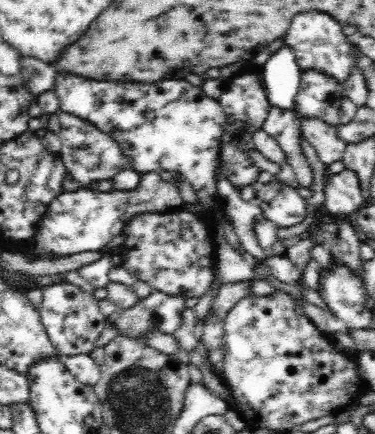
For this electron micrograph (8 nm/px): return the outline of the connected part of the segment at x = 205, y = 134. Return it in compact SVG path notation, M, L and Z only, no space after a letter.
M57 74L55 80L55 94L61 102L61 112L79 116L81 120L87 120L97 130L109 134L119 148L123 150L123 158L129 164L129 170L139 172L145 176L147 172L179 172L185 176L185 180L193 186L197 194L197 204L207 208L193 212L189 206L181 204L177 210L169 212L143 212L131 216L127 226L123 228L123 244L127 258L121 264L131 276L135 276L141 282L147 282L153 292L163 292L167 296L179 296L179 298L203 298L209 290L211 282L217 276L217 246L213 238L215 220L213 220L213 208L223 206L221 194L217 186L217 170L221 168L221 146L223 146L223 134L227 128L227 114L223 110L221 100L209 98L205 92L201 92L199 86L193 86L183 80L159 80L151 84L141 82L99 82L89 80L75 74Z

